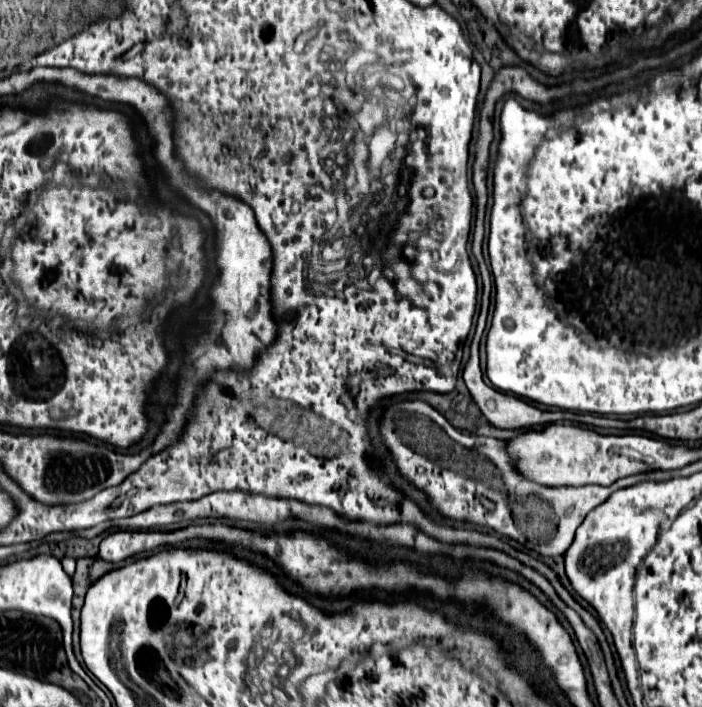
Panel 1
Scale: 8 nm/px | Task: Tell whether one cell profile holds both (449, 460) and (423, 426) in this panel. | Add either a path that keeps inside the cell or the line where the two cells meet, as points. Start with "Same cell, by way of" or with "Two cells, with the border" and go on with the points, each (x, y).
Same cell, by way of (430, 446)

